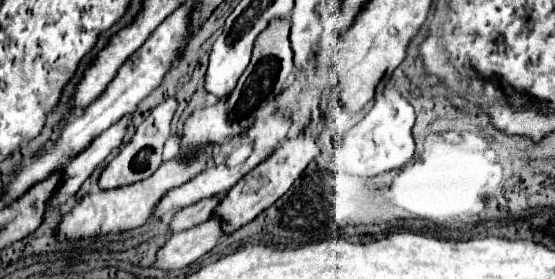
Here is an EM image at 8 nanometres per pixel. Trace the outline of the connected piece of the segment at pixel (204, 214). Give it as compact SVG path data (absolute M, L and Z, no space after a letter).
M209 197L207 201L199 201L195 205L189 205L189 207L181 209L171 221L171 231L175 233L175 231L191 229L191 227L207 221L213 215L213 211L219 203L221 203L221 197Z

